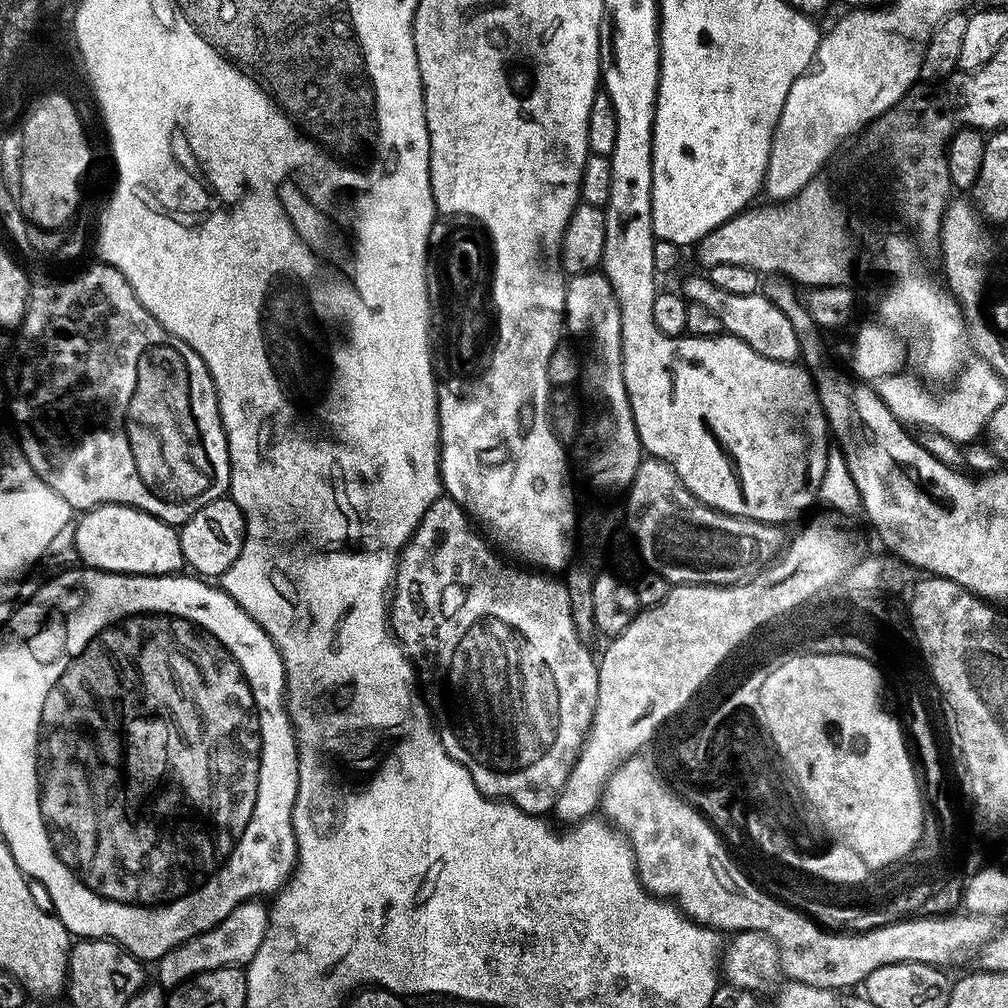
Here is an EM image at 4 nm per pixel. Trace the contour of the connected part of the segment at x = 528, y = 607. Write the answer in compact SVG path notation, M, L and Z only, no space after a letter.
M446 494L441 495L439 500L428 507L426 514L422 514L412 536L405 541L403 550L398 553L394 583L390 588L390 607L386 615L392 635L416 669L423 699L430 709L436 733L440 736L446 754L466 769L474 786L478 786L483 796L503 800L532 816L543 817L553 811L556 799L566 786L572 767L583 750L585 737L595 716L595 703L598 702L598 664L594 656L592 660L591 654L584 649L585 641L576 633L567 583L536 570L525 570L507 559L499 560L491 550L493 551L489 541L473 527L464 509L458 507Z

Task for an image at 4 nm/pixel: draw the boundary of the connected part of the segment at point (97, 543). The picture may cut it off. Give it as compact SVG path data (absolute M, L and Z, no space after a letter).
M99 504L79 519L75 521L74 531L81 565L133 576L171 576L185 567L179 531L142 510L121 504Z

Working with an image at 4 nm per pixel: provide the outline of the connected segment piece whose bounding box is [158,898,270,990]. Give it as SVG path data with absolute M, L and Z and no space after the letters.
M249 898L234 906L234 910L230 910L230 914L222 918L222 922L218 922L210 930L192 936L184 944L178 945L177 948L160 957L158 967L160 967L161 982L159 983L165 989L171 990L177 984L206 970L247 966L254 958L254 954L258 954L258 946L262 946L262 938L266 938L269 911L269 905L263 904L260 898Z

